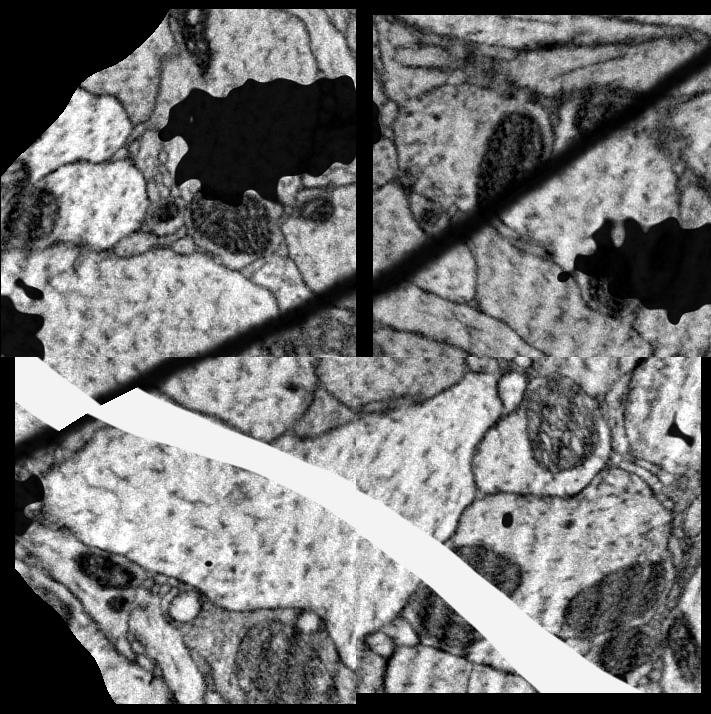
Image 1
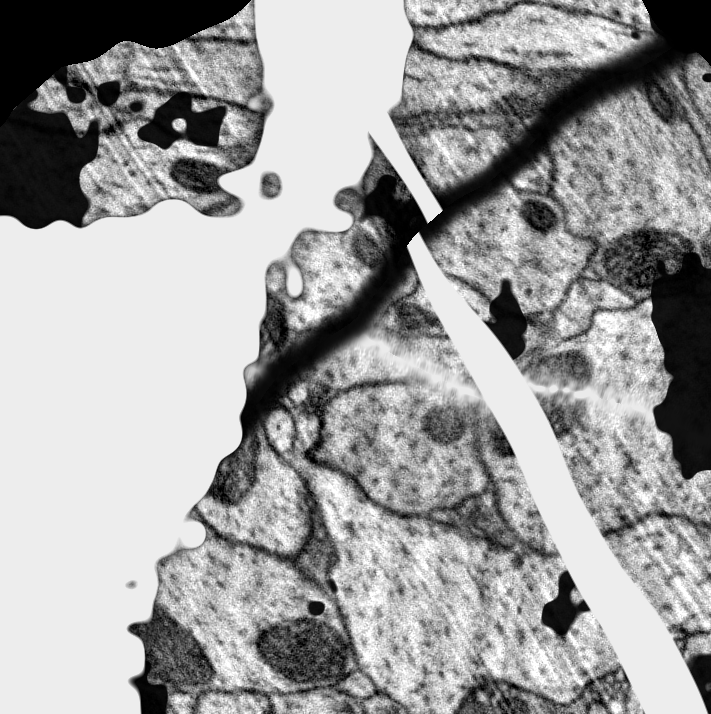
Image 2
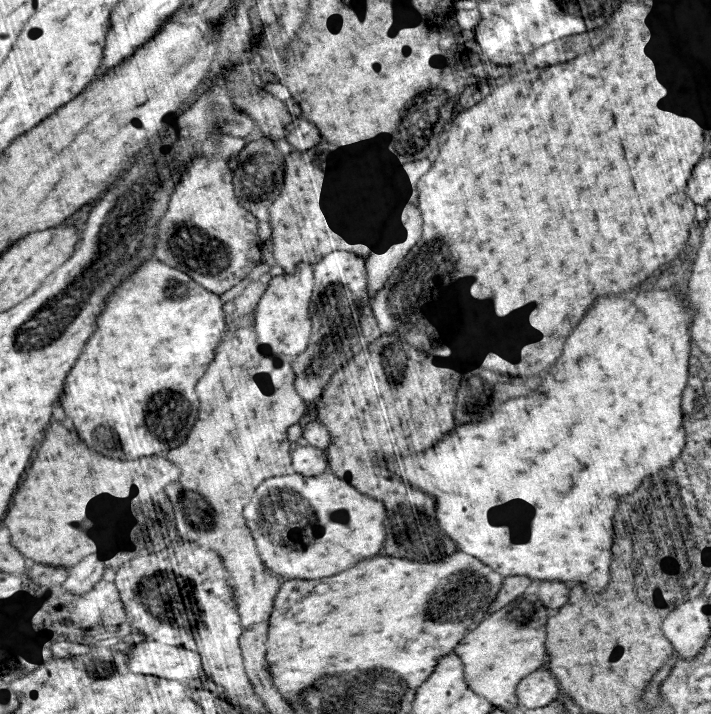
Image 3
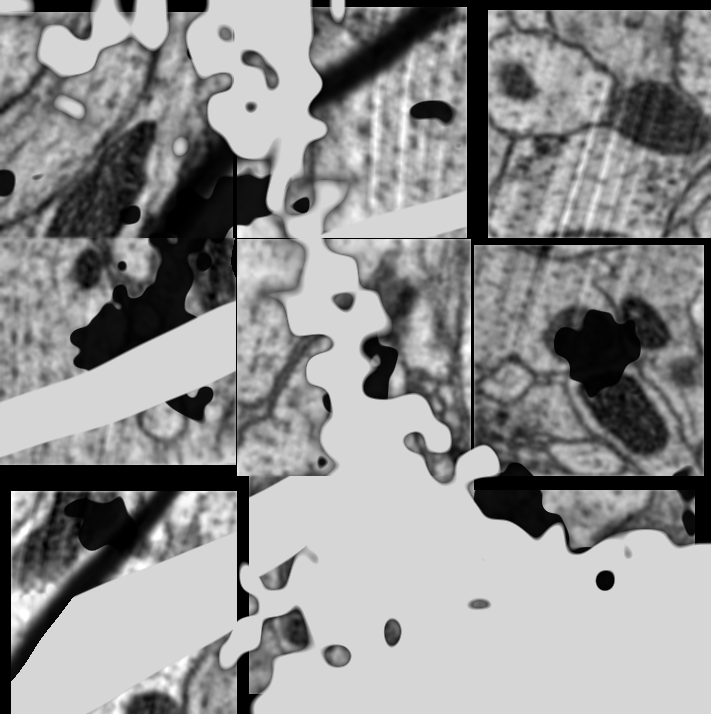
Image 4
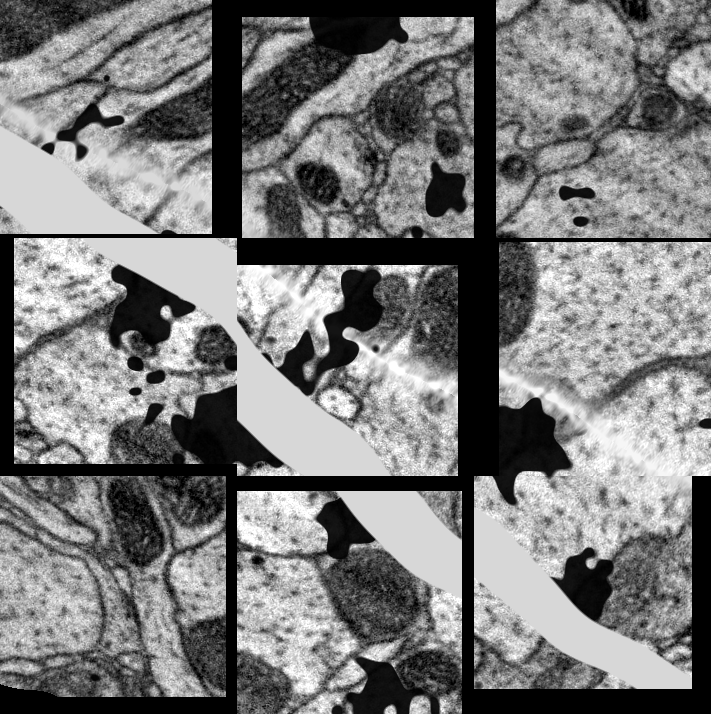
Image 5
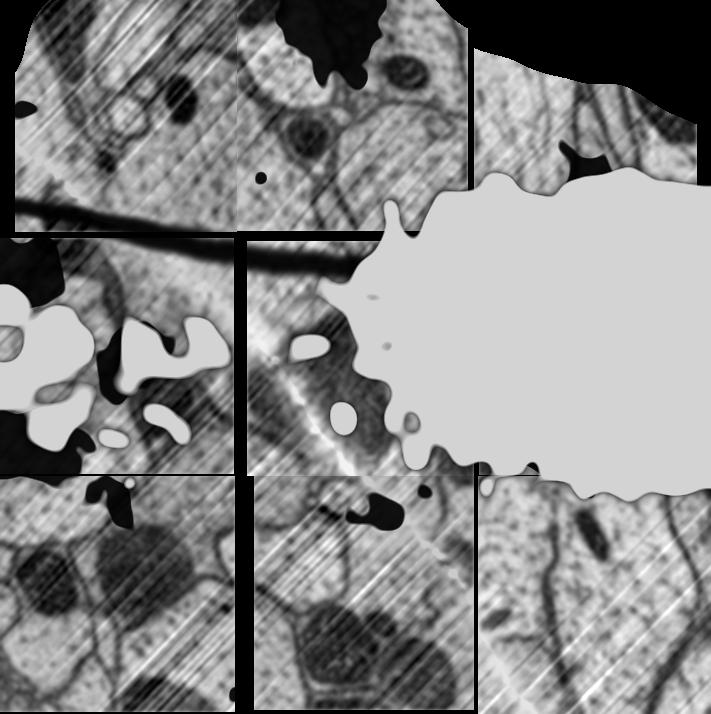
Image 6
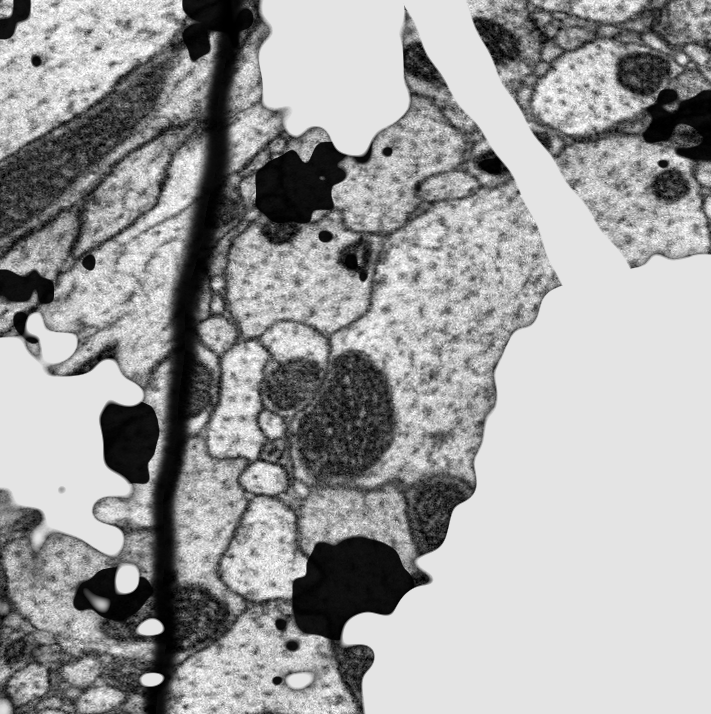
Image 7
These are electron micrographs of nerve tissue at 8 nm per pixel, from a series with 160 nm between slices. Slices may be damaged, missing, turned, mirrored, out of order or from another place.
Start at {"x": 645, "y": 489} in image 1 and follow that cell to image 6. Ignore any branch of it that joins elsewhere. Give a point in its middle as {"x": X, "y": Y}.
{"x": 199, "y": 682}

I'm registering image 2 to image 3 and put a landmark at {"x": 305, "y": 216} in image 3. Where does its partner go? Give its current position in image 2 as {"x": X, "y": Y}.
{"x": 469, "y": 241}

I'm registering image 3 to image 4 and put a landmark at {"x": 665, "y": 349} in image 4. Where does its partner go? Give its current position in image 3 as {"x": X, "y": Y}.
{"x": 227, "y": 551}

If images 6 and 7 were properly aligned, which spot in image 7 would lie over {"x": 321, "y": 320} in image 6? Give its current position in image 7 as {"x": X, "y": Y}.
{"x": 378, "y": 339}

